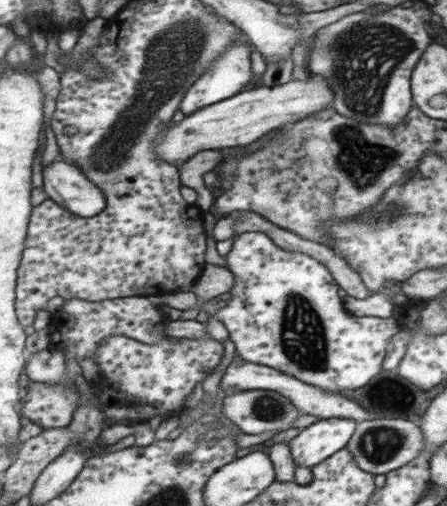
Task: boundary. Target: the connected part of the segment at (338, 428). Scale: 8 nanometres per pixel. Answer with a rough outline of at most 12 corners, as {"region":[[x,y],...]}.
{"region":[[319,419],[288,442],[295,465],[316,466],[344,449],[353,419]]}

